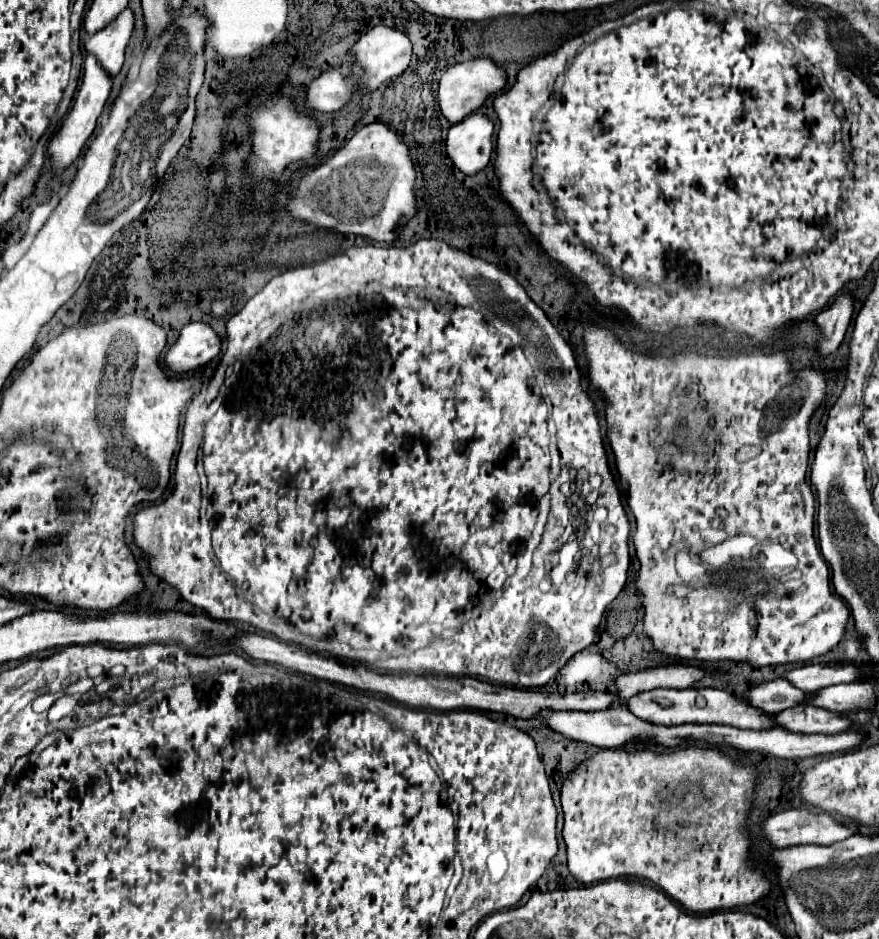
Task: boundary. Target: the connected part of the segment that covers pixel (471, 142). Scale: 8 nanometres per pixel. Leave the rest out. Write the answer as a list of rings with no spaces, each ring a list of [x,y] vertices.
[[[470,114],[464,122],[458,122],[448,130],[446,152],[448,152],[448,158],[454,162],[454,166],[460,172],[464,172],[466,176],[474,176],[490,162],[490,156],[492,156],[492,132],[494,132],[494,124],[482,114]]]

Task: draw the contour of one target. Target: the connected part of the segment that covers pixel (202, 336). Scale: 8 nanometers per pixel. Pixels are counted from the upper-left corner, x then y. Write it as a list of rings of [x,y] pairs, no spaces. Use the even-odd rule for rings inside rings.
[[[190,322],[180,330],[176,342],[166,350],[164,364],[174,374],[186,374],[186,372],[196,370],[196,368],[204,366],[206,362],[210,362],[218,352],[220,352],[220,338],[216,336],[216,332],[204,322]]]

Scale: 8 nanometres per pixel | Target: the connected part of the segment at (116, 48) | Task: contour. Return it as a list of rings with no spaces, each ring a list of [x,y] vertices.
[[[124,8],[120,16],[112,20],[112,24],[92,34],[84,44],[86,52],[96,54],[102,68],[108,70],[108,74],[112,76],[116,76],[124,64],[124,50],[132,36],[132,28],[134,28],[134,14],[130,8]]]

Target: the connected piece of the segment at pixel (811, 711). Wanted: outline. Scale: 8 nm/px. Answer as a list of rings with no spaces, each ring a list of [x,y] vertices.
[[[794,706],[772,714],[774,726],[794,734],[840,734],[848,730],[850,722],[834,712],[824,712],[810,706]]]

